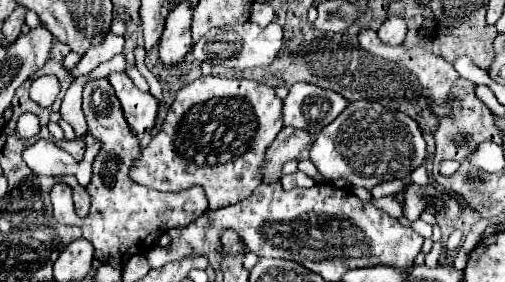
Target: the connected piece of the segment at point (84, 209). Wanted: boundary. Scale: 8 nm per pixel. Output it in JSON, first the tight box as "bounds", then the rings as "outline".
{"bounds":[64,179,90,217],"outline":[[[66,179],[64,183],[72,185],[72,189],[74,189],[74,205],[76,205],[78,215],[86,217],[86,215],[88,215],[88,211],[90,211],[90,195],[86,193],[86,189],[84,189],[82,185],[78,185],[78,181],[76,181],[76,179]]]}

